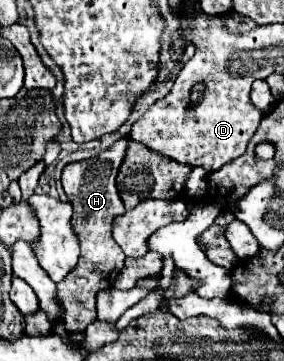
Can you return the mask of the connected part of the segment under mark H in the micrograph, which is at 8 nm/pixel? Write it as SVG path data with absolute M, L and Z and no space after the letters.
M124 136L116 140L110 148L100 152L98 156L80 162L70 162L62 170L62 186L68 200L74 206L72 226L80 236L80 248L82 248L76 268L58 284L58 300L66 308L64 324L68 332L84 332L86 326L96 320L96 292L112 288L116 274L124 266L126 256L122 248L112 240L110 224L114 216L124 214L124 202L120 200L116 188L116 172L124 162L128 140L130 138Z

